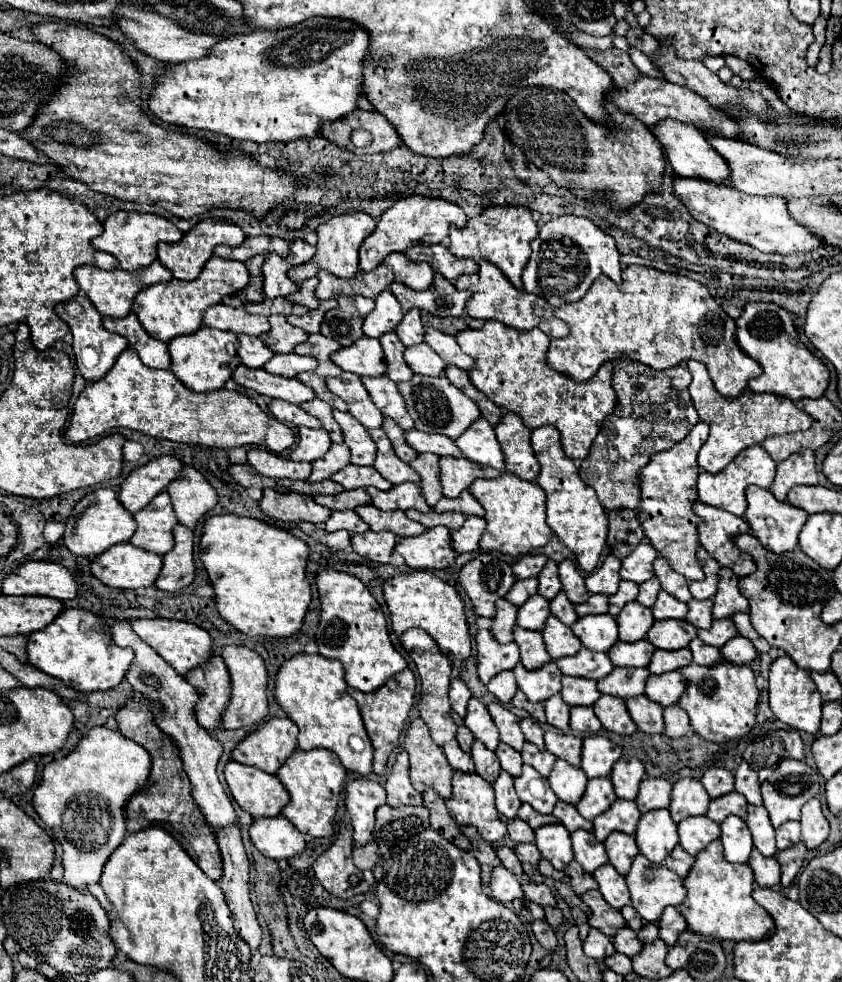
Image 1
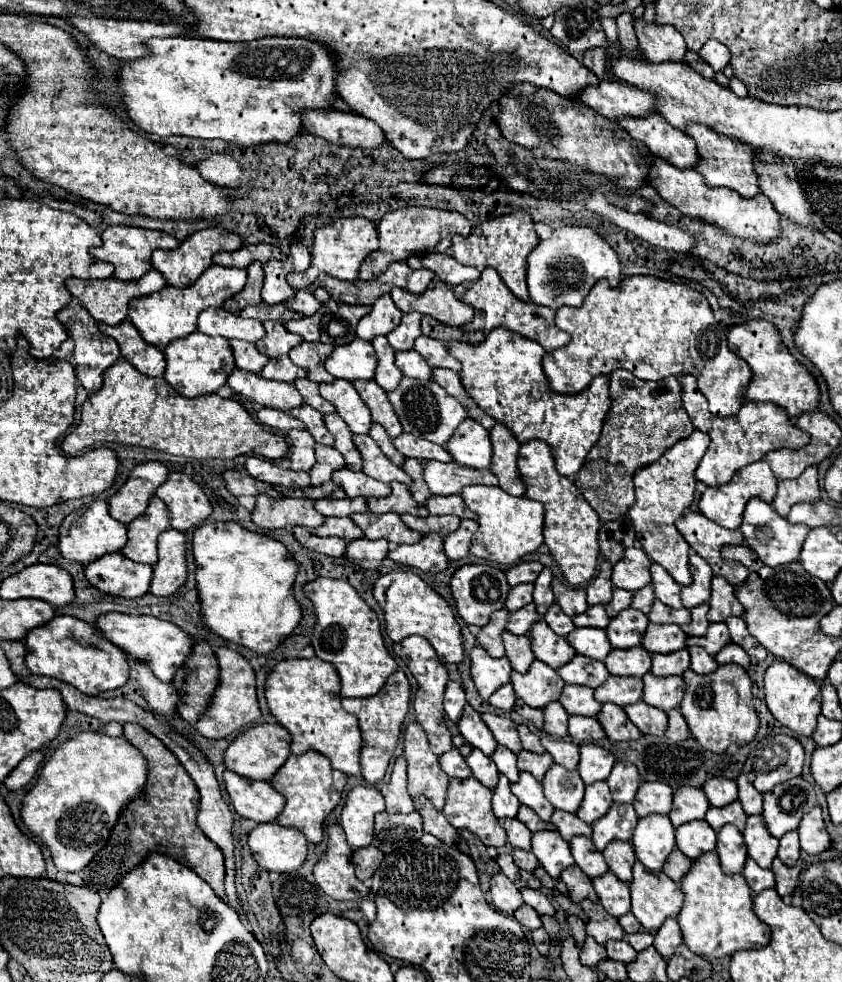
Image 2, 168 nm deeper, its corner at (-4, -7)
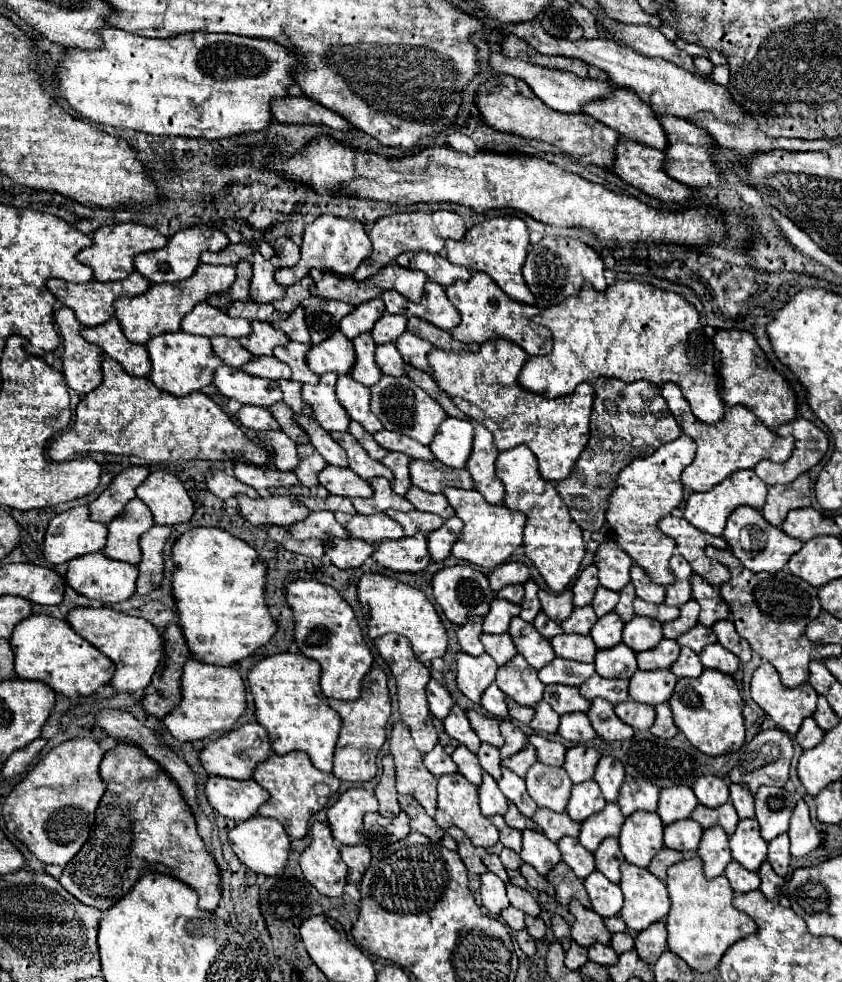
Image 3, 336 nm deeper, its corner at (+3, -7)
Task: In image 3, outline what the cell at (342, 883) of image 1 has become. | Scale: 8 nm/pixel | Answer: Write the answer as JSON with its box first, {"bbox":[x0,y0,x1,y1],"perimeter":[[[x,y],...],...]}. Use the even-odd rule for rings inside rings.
{"bbox":[299,823,347,897],"perimeter":[[[313,823],[311,845],[303,851],[299,863],[305,879],[317,887],[321,895],[341,897],[347,885],[347,865],[343,863],[331,829],[327,823]]]}

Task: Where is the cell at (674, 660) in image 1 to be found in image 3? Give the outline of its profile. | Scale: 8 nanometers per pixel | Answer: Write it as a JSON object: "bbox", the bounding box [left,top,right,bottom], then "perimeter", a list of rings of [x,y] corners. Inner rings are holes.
{"bbox":[637,639,681,671],"perimeter":[[[663,639],[663,643],[659,643],[659,647],[643,651],[643,653],[637,653],[639,669],[643,669],[643,671],[669,669],[677,661],[679,651],[681,651],[681,647],[677,645],[677,641]]]}

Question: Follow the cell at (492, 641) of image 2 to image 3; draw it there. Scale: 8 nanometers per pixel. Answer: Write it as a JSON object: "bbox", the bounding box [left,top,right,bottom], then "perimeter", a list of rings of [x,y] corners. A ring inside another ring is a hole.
{"bbox":[457,617,485,657],"perimeter":[[[475,617],[475,619],[469,619],[465,625],[461,625],[457,629],[457,639],[459,639],[459,645],[465,653],[473,655],[473,657],[479,657],[485,653],[483,649],[483,643],[481,643],[481,633],[483,633],[483,617]]]}

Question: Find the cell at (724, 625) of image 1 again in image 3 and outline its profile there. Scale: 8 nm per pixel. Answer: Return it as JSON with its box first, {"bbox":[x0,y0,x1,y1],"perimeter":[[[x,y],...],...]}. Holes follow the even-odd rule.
{"bbox":[677,625,717,653],"perimeter":[[[695,625],[691,631],[687,631],[687,635],[681,635],[677,639],[677,643],[681,647],[691,647],[695,653],[701,653],[707,645],[711,643],[717,643],[717,637],[713,633],[711,627],[705,627],[705,625]]]}

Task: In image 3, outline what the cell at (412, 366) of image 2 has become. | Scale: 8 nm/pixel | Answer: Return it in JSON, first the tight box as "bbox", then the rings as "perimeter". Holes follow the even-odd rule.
{"bbox":[375,343,405,377],"perimeter":[[[393,343],[377,345],[375,361],[379,363],[379,367],[385,375],[397,375],[397,377],[405,375],[405,361]]]}

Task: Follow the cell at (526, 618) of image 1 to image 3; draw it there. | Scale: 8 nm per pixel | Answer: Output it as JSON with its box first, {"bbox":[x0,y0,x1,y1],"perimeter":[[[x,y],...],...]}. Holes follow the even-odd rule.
{"bbox":[483,599,521,633],"perimeter":[[[495,599],[495,603],[491,603],[491,611],[485,615],[483,631],[485,633],[507,633],[511,619],[517,617],[519,611],[521,611],[521,605]]]}

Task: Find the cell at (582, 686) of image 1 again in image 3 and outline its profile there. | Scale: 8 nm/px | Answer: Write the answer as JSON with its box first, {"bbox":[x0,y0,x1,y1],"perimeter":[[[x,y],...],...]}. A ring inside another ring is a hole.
{"bbox":[543,685,591,713],"perimeter":[[[547,685],[543,699],[559,713],[587,713],[591,707],[591,701],[587,701],[585,697],[581,697],[577,687],[569,687],[569,685]]]}

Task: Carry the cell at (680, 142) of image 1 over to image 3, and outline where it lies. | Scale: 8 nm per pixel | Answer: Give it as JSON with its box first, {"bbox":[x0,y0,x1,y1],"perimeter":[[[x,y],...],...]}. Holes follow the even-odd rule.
{"bbox":[585,89,667,151],"perimeter":[[[619,89],[615,99],[607,99],[607,103],[591,103],[585,113],[631,141],[659,151],[667,149],[667,135],[663,127],[659,127],[655,113],[633,91]]]}

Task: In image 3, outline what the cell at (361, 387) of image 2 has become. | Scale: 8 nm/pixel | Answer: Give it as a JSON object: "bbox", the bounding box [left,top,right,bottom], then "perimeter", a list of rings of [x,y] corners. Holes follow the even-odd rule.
{"bbox":[337,375,383,433],"perimeter":[[[343,375],[337,379],[337,397],[349,417],[353,421],[359,421],[369,433],[383,431],[383,423],[371,413],[371,389],[357,383],[353,377]]]}

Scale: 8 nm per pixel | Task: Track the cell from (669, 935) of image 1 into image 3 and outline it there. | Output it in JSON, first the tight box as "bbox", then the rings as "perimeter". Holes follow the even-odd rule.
{"bbox":[635,921,667,965],"perimeter":[[[663,921],[649,925],[643,933],[637,933],[635,937],[635,951],[649,965],[653,965],[665,949],[667,949],[667,929]]]}

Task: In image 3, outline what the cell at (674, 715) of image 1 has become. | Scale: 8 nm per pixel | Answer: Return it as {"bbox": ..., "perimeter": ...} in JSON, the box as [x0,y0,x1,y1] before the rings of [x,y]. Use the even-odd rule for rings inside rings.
{"bbox":[651,703,677,739],"perimeter":[[[667,703],[655,707],[657,711],[657,719],[655,719],[655,725],[651,727],[651,733],[661,737],[661,739],[673,739],[677,735],[677,727],[673,723],[673,715],[671,715],[671,709]]]}

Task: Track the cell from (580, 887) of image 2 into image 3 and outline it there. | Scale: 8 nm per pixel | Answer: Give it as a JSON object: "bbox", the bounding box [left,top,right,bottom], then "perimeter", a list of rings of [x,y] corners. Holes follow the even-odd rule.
{"bbox":[547,863,589,907],"perimeter":[[[557,863],[549,873],[547,873],[549,883],[555,887],[557,891],[557,901],[561,905],[569,905],[573,899],[577,899],[579,903],[583,903],[583,907],[587,907],[589,903],[589,895],[583,887],[583,881],[571,871],[571,867],[567,867],[567,863]]]}

